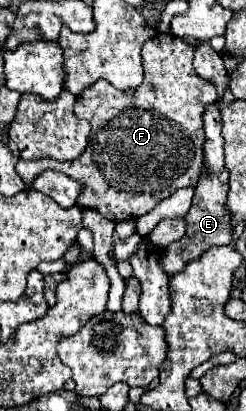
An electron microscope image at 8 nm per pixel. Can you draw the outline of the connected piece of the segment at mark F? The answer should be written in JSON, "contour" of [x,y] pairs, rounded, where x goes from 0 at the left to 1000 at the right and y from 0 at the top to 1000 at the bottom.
{"contour":[[[634,83],[577,117],[585,195],[553,219],[472,219],[447,200],[398,195],[358,219],[341,219],[301,253],[301,277],[374,302],[358,331],[358,355],[341,375],[293,394],[211,394],[211,389],[73,389],[65,418],[122,453],[122,443],[179,414],[236,414],[301,438],[341,443],[341,467],[317,477],[317,501],[382,506],[455,540],[553,535],[626,506],[650,487],[683,482],[699,467],[748,453],[797,453],[821,423],[821,277],[854,248],[878,248],[886,224],[862,200],[813,190],[789,175],[780,141],[789,117],[740,92],[699,83]]]}

